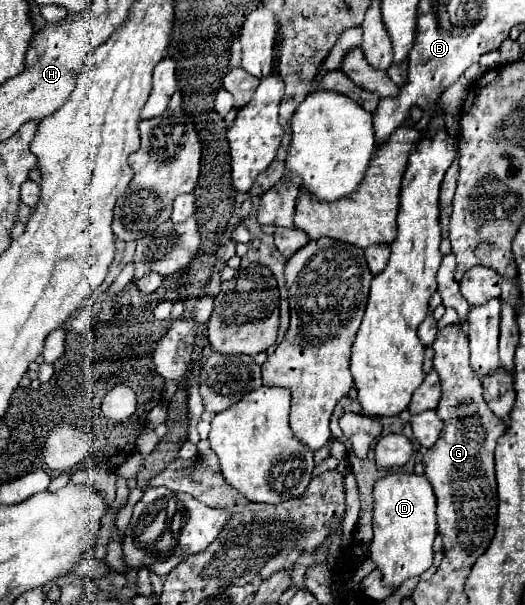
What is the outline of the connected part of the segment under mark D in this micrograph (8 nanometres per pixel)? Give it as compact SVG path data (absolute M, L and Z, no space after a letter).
M392 472L378 478L374 484L372 508L374 540L370 546L370 560L378 564L382 582L398 588L408 578L422 576L432 566L432 544L436 538L436 496L424 474Z

